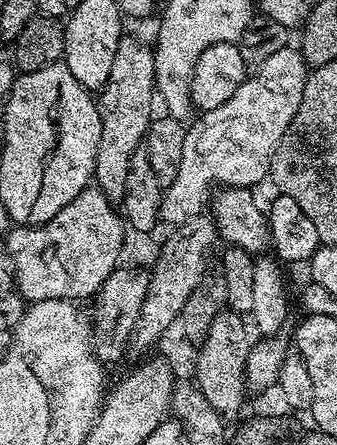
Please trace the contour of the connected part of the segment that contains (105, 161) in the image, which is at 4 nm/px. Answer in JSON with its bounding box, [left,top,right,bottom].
[94,36,157,204]

